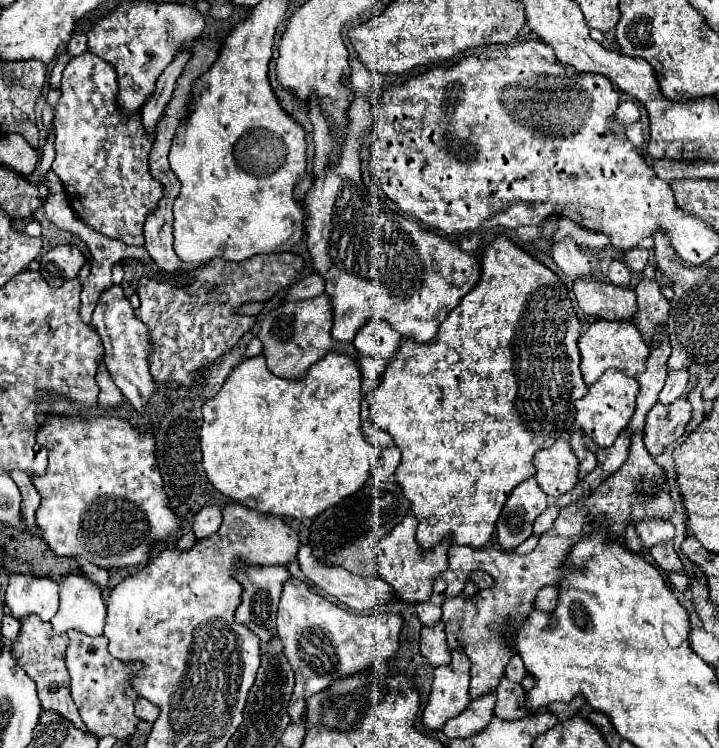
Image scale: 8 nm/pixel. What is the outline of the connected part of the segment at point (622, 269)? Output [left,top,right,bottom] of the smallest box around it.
[609,262,631,288]

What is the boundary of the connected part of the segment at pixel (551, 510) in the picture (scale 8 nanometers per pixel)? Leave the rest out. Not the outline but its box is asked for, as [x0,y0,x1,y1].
[533,504,559,534]

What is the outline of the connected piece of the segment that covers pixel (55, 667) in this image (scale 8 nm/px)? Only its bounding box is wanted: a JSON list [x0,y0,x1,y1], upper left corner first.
[11,614,87,732]

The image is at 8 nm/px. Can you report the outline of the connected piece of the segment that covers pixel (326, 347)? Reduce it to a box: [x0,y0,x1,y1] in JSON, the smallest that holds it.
[257,294,359,380]

